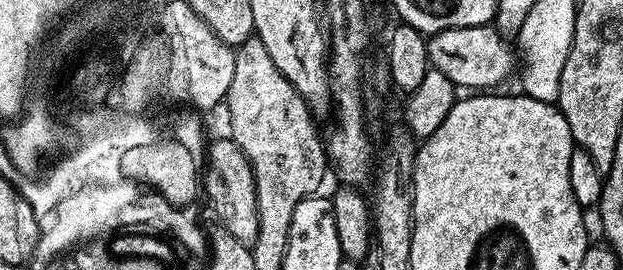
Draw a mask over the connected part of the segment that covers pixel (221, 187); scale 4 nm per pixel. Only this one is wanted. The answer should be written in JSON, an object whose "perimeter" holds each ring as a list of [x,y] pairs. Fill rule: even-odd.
{"perimeter":[[[224,137],[208,144],[205,154],[207,169],[203,171],[203,191],[218,217],[217,221],[225,231],[239,242],[251,247],[258,236],[257,183],[249,159],[231,137]]]}

